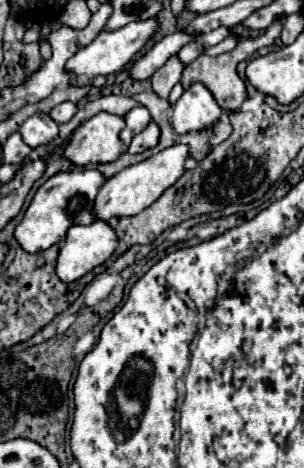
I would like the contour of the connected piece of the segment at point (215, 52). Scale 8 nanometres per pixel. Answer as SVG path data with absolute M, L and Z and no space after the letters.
M229 36L224 41L216 44L215 46L211 46L204 51L204 54L209 56L218 56L222 53L229 52L233 50L238 42L237 36Z

